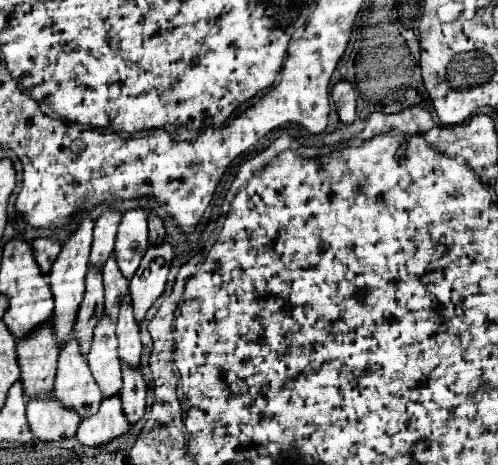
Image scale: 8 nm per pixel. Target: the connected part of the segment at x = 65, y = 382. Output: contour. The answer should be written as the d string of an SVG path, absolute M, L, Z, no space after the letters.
M71 338L59 352L55 398L67 410L79 412L81 418L95 414L95 410L99 410L99 400L103 400L75 338Z

